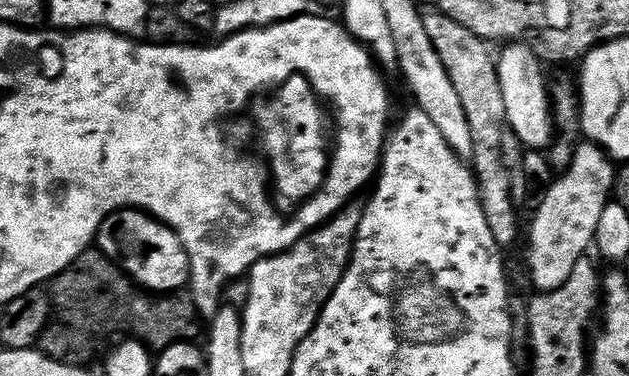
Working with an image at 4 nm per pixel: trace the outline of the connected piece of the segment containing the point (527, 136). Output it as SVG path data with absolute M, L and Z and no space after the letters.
M511 43L497 57L501 95L505 95L505 111L510 132L517 135L519 142L531 151L543 151L551 144L551 99L549 77L543 74L544 62L533 52L530 45Z

